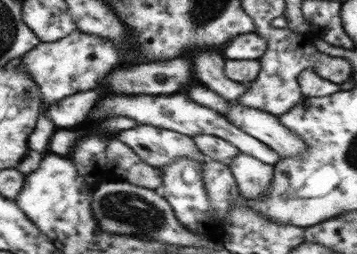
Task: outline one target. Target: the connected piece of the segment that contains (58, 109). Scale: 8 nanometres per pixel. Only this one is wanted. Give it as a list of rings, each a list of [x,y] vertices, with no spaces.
[[[100,89],[90,90],[86,92],[78,92],[55,101],[54,103],[45,104],[42,109],[46,109],[46,117],[54,121],[54,125],[58,127],[74,127],[78,123],[82,123],[88,113],[92,111],[92,107],[96,105],[96,101],[102,97]]]

